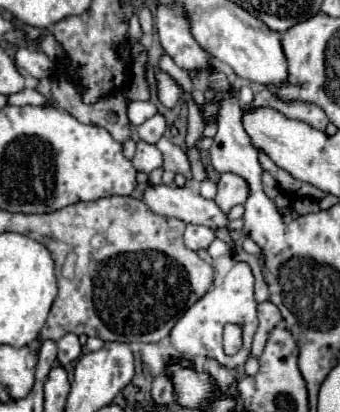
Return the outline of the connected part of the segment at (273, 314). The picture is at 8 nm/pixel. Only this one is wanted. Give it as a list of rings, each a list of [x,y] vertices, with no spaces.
[[[263,301],[257,305],[257,319],[259,319],[259,327],[257,327],[257,333],[253,339],[253,349],[251,349],[251,355],[255,355],[255,357],[261,355],[263,347],[267,343],[269,331],[281,321],[281,313],[271,301]]]

